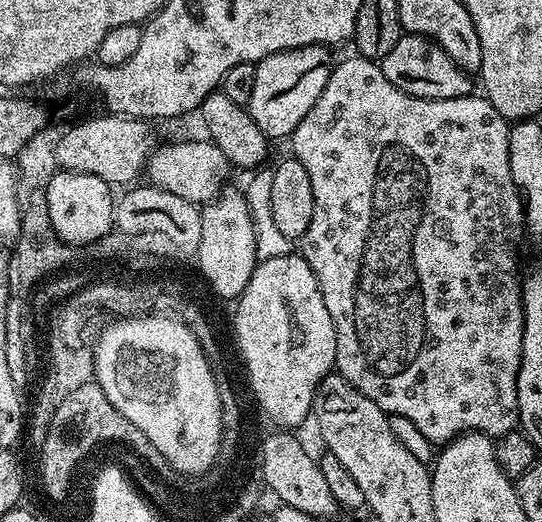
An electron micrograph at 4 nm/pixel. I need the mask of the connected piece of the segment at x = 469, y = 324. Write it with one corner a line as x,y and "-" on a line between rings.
351,55
342,62
335,64
330,70
330,78
320,91
320,99
312,103
312,111
300,119
296,131
292,135
294,149
292,155
300,163
304,163
304,171
308,171
308,180
312,183
312,195
314,196
314,206
312,207
312,223
308,223
308,231
300,239
300,255
312,267
316,275
316,283
320,283
320,295
324,295
324,307
328,307
328,315
332,315
332,323
336,331
336,366
337,376
342,377
349,385
356,387
376,407
380,407
387,415
404,415
411,423
416,423
417,429
435,446
441,447
455,437
461,437
464,433
484,433
491,439
496,439
505,433
515,432
519,424
518,419
518,372
520,371
520,359
522,358
522,336
524,335
524,311
522,310
522,281
520,273
518,277
518,244
524,238
524,210
522,208
522,198
518,196
518,188
512,179
512,167
508,167
508,135
510,134
510,125
505,117
492,107
492,103
485,95
471,95
469,97
457,97
456,99
424,99
423,97
413,97
400,87
388,83
384,79
384,71
381,64
377,61
369,61
366,57

